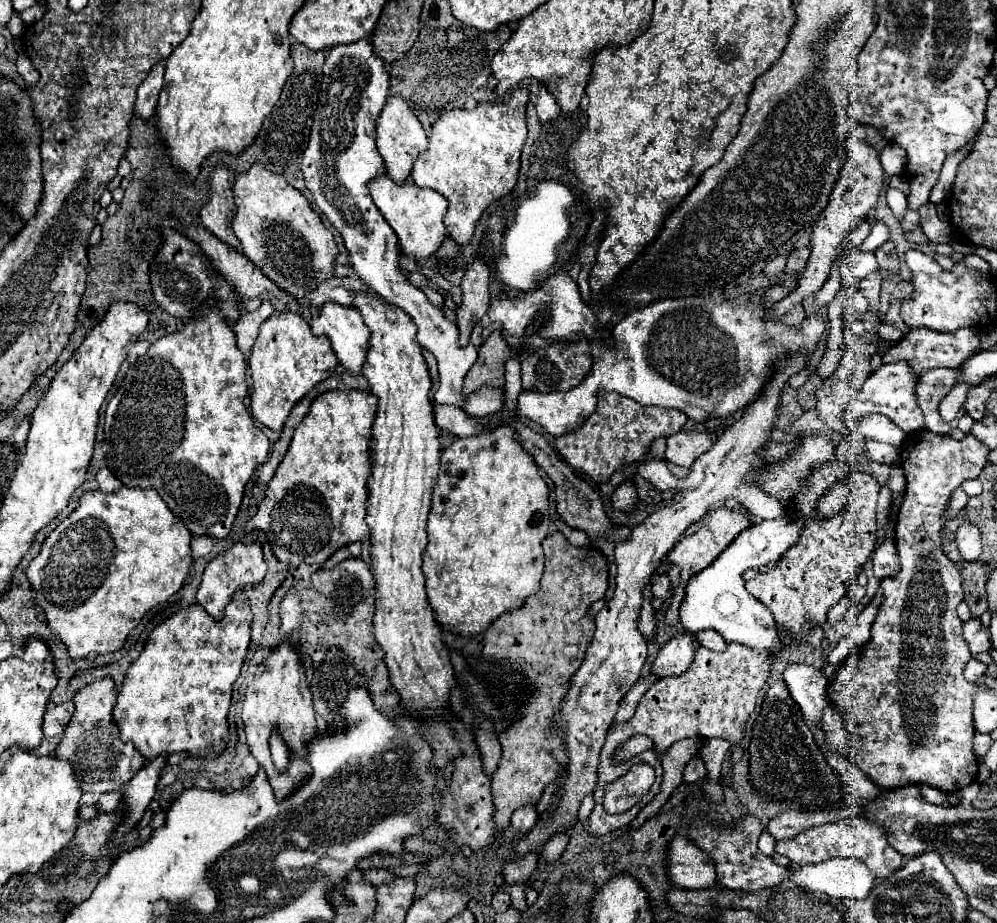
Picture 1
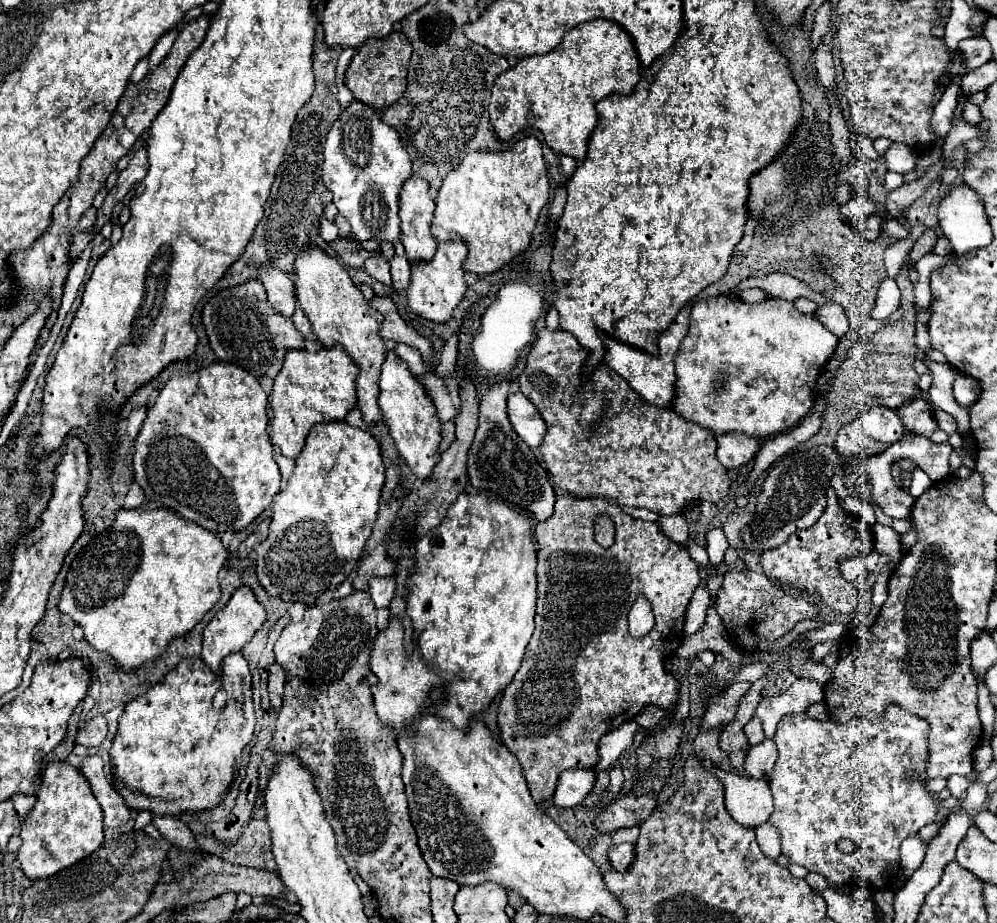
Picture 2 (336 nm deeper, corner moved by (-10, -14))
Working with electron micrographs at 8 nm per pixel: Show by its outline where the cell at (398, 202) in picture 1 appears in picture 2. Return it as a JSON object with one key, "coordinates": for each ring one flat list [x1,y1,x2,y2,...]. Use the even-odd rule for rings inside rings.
{"coordinates":[[462,240,440,242,430,262,412,264,412,278,406,292,408,292,408,306,416,316,430,322,440,322,440,324,452,318,452,310,460,304,468,288,464,280,464,270,462,270,466,256,468,256,468,250,466,250,466,244,462,244]]}

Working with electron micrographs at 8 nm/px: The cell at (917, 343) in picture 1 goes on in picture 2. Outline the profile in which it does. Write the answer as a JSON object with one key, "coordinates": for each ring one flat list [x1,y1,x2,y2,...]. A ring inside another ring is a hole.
{"coordinates":[[914,398,914,400,906,402,902,408,898,408,898,416,902,416,904,434,926,436,928,440,932,440,936,444,948,440,948,434,944,434,942,430,938,430,936,420,932,418,930,400]]}

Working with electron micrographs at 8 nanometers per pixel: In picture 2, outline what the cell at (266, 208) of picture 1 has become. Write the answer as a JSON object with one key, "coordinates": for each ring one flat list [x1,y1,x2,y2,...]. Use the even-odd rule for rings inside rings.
{"coordinates":[[310,246,300,252,296,258,296,298,304,308,308,320,312,322,314,334,322,342,322,346,340,344,344,350,356,360,360,366,360,376,356,382,358,390,358,408,362,412,362,420,366,424,382,422,382,412,378,412,378,372,382,360,386,358,386,342,380,336,382,316,368,306,358,286,352,282,348,272,336,258,330,258,326,252]]}

